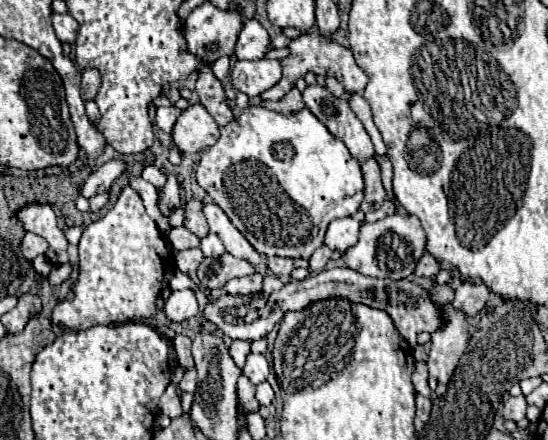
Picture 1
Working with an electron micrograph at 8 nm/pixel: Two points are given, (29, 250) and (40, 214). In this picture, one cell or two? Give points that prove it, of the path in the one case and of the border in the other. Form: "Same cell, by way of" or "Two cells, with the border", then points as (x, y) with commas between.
Two cells, with the border (25, 232), (32, 232), (46, 239), (49, 245), (48, 255)

